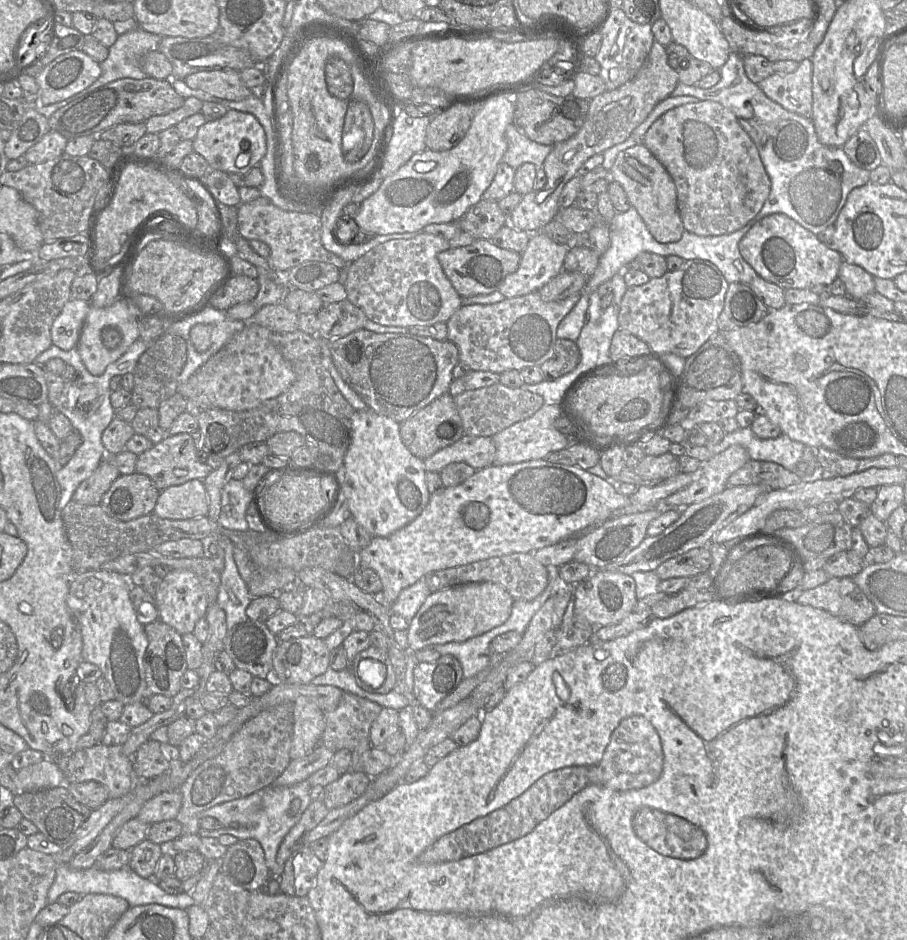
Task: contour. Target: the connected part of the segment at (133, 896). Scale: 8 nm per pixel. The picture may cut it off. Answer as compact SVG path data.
M59 864L56 868L55 880L47 894L47 904L57 902L58 897L66 892L76 892L82 896L86 894L117 896L125 899L130 907L158 904L170 908L187 910L190 906L195 905L190 893L170 895L163 891L154 879L140 877L129 866L122 867L118 870L103 871L95 866L77 870L70 867L69 864Z

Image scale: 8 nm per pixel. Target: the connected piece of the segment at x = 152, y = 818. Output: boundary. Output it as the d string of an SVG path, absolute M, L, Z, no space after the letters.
M178 790L163 792L148 800L136 818L147 824L176 819L181 806L182 795Z

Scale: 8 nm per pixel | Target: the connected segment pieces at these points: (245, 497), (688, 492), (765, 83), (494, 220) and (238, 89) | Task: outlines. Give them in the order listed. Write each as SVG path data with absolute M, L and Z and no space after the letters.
M231 479L221 493L218 523L225 529L246 531L249 529L245 518L250 503L253 504L255 489L247 490L241 480Z
M731 445L724 451L702 462L700 478L664 500L658 507L682 509L722 492L728 478L750 460L747 450L741 445Z
M805 59L801 61L797 69L789 74L774 73L766 79L759 82L758 87L763 93L781 105L788 111L799 114L806 119L812 117L812 61Z
M481 199L457 222L462 231L468 232L475 239L490 240L503 225L509 223L509 217L501 211L498 201Z
M235 70L197 72L186 76L183 82L191 89L201 90L221 100L241 101L252 94Z

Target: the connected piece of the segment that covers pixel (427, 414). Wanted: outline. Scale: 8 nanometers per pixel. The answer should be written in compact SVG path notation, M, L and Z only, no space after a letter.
M449 393L436 398L404 422L400 423L402 442L414 456L421 460L425 460L439 450L452 445L464 435L462 421L454 397Z

